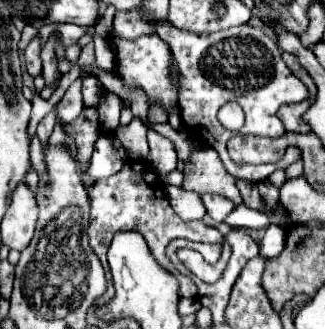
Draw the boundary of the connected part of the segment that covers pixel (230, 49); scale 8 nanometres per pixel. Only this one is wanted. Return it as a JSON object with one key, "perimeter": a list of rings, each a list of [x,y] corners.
{"perimeter":[[[148,16],[154,24],[154,32],[170,46],[174,64],[180,74],[180,116],[184,120],[184,126],[200,138],[204,144],[214,148],[220,154],[220,160],[224,168],[240,180],[248,182],[264,182],[274,170],[286,170],[290,164],[300,160],[300,150],[296,146],[286,149],[286,154],[276,164],[236,164],[230,160],[226,142],[234,136],[232,130],[226,130],[218,118],[216,112],[222,104],[234,100],[244,108],[246,122],[240,130],[240,134],[260,134],[260,136],[272,136],[278,138],[286,132],[282,120],[278,118],[278,108],[282,104],[302,102],[308,100],[308,88],[288,70],[288,66],[282,60],[282,50],[278,44],[264,32],[264,28],[254,28],[248,24],[212,32],[212,34],[194,34],[186,30],[176,30],[168,24],[168,20],[160,20],[156,16]]]}

